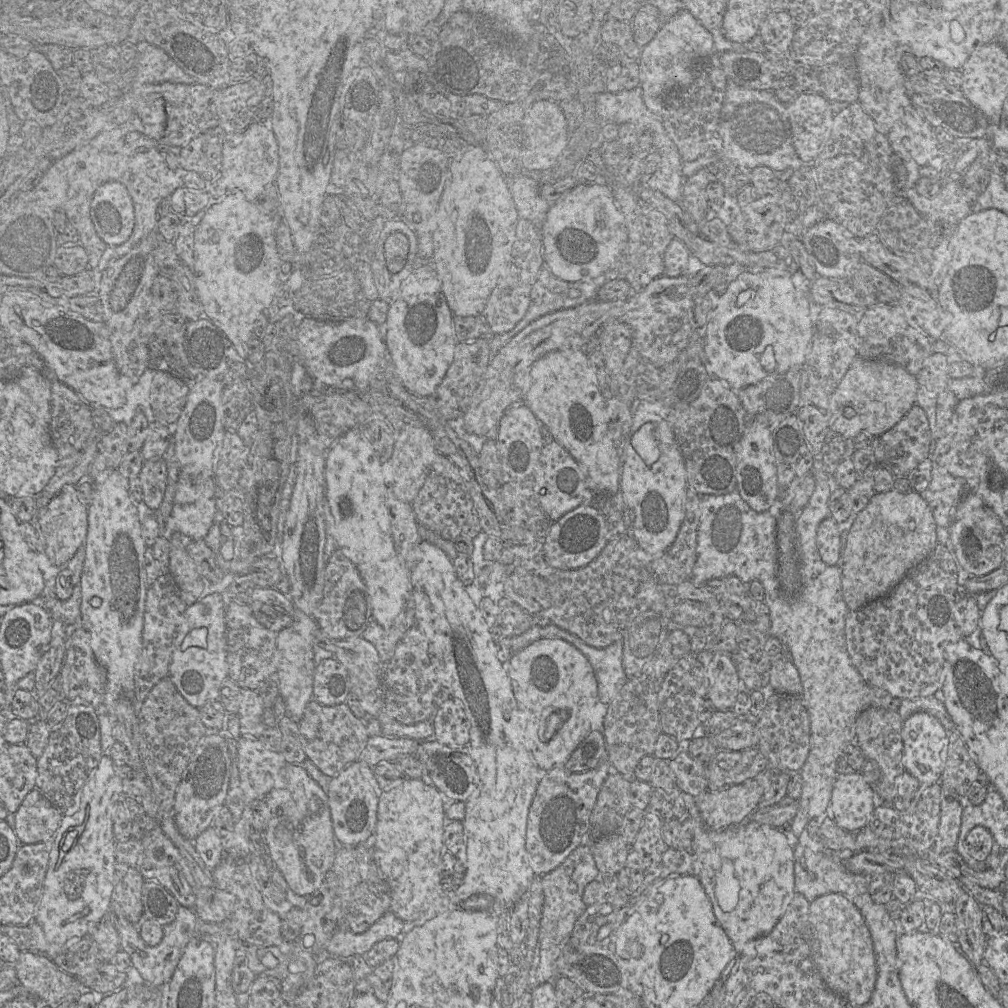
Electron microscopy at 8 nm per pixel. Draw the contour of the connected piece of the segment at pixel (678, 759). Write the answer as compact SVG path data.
M682 749L669 760L675 775L677 790L698 796L708 788L706 764L694 759L686 749Z

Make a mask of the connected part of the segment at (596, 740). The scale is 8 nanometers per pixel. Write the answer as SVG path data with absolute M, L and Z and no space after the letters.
M592 730L571 754L564 768L572 773L592 770L607 760L607 746L602 731Z

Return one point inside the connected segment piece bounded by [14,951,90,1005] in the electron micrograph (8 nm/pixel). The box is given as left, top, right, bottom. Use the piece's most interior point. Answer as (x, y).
(38, 975)

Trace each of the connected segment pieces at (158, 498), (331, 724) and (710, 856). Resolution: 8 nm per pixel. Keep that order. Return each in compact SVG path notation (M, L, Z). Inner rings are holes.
M163 458L144 461L139 478L142 483L143 502L151 511L162 504L167 485L167 465Z
M311 699L298 724L307 759L329 777L358 760L369 738L364 721L354 716L346 703L323 705Z
M699 816L688 817L692 834L693 876L700 881L711 902L713 913L736 954L740 954L746 943L771 932L792 899L795 892L793 847L782 828L747 820L736 827L712 830Z

